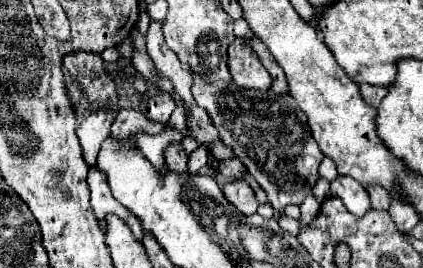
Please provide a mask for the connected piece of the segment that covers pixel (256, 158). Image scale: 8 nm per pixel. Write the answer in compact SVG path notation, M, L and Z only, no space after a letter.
M198 73L192 79L196 105L208 111L222 143L236 153L248 173L260 183L268 195L268 203L280 213L288 203L302 203L320 179L318 167L324 155L312 139L306 115L296 101L288 93L276 95L274 91L242 89L232 81L206 83Z

